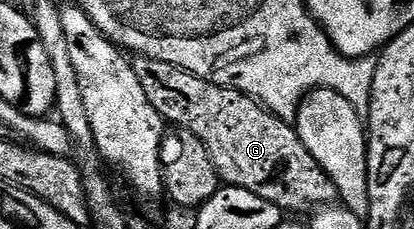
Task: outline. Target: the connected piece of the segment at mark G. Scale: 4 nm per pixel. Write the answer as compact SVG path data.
M136 55L131 64L150 105L173 128L194 133L206 145L227 186L250 189L250 193L266 197L284 213L311 212L337 202L334 181L314 161L310 149L302 145L295 126L272 114L259 99L206 81L178 65L170 65L170 61Z

